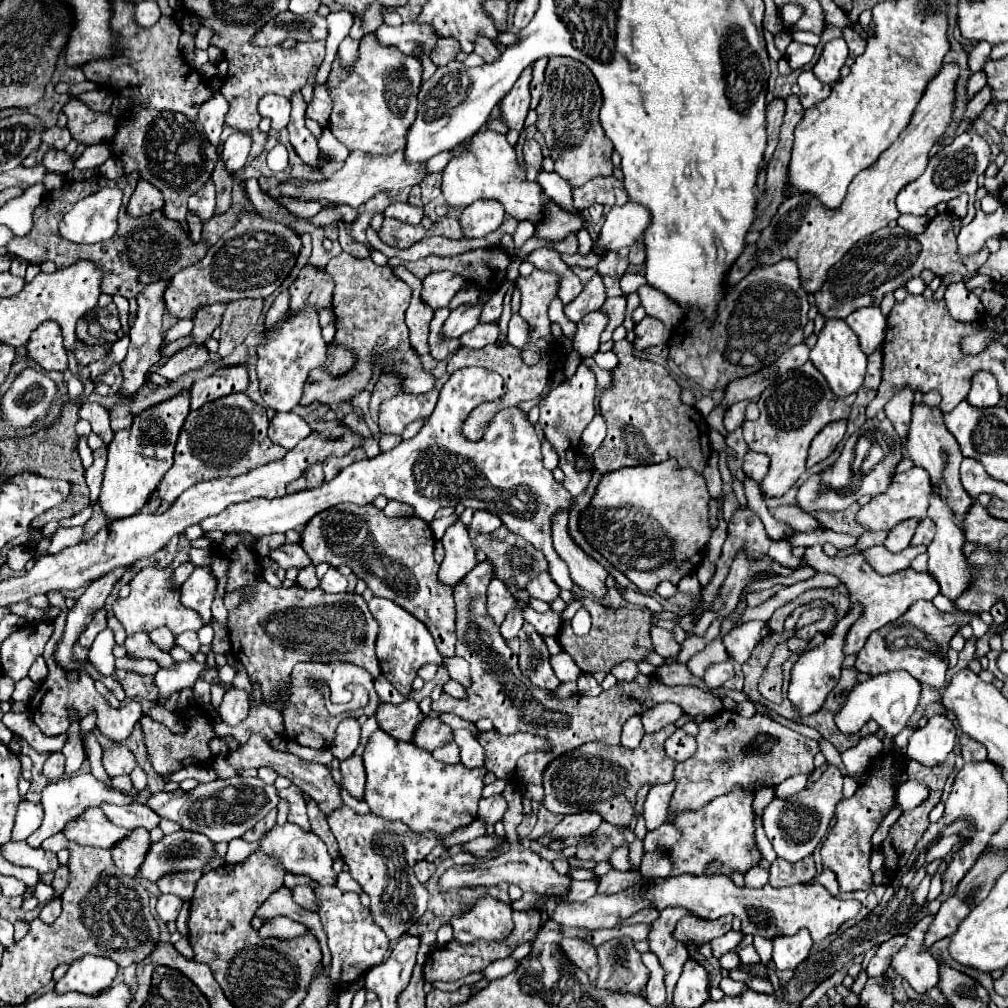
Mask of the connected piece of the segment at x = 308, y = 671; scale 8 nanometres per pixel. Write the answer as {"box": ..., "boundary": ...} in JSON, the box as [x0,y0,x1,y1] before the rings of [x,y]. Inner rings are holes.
{"box":[281,662,379,748],"boundary":[[[301,662],[293,668],[291,672],[291,680],[289,680],[289,698],[285,700],[285,706],[281,710],[283,714],[283,734],[287,740],[295,740],[301,746],[311,746],[311,748],[329,748],[335,740],[335,732],[337,732],[337,722],[341,722],[341,718],[359,718],[359,716],[371,716],[375,714],[379,706],[379,696],[373,688],[373,676],[367,674],[367,670],[349,664],[349,662],[329,662],[329,664],[319,664],[319,662]],[[313,680],[345,680],[347,684],[363,684],[369,692],[369,704],[361,710],[355,712],[347,712],[345,716],[339,718],[331,718],[331,714],[325,708],[325,698],[321,688],[315,686]]]}

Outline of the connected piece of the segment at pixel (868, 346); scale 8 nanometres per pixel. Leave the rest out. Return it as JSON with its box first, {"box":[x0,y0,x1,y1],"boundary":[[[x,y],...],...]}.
{"box":[845,306,887,354],"boundary":[[[867,306],[861,310],[855,310],[845,318],[845,322],[853,328],[853,332],[859,336],[861,350],[865,354],[875,352],[883,340],[887,330],[887,318],[881,314],[877,306]]]}

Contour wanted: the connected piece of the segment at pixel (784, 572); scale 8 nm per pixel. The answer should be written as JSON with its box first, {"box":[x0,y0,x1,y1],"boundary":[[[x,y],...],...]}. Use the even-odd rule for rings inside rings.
{"box":[711,550,793,618],"boundary":[[[745,550],[737,552],[737,558],[731,564],[729,576],[725,578],[723,586],[721,586],[721,596],[713,602],[711,610],[719,612],[719,618],[727,616],[729,612],[735,610],[737,602],[739,602],[739,594],[743,592],[743,588],[747,586],[747,582],[757,574],[757,572],[767,572],[767,570],[775,570],[781,576],[789,576],[793,569],[777,564],[777,560],[773,560],[771,556],[759,556],[759,558],[749,558],[745,554]]]}

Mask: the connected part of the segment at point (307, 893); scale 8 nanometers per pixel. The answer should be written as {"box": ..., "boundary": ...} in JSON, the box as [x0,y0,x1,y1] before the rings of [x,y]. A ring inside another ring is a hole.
{"box":[293,886,317,910],"boundary":[[[295,886],[293,888],[293,898],[299,906],[303,906],[307,910],[317,910],[315,908],[315,894],[309,886]]]}

